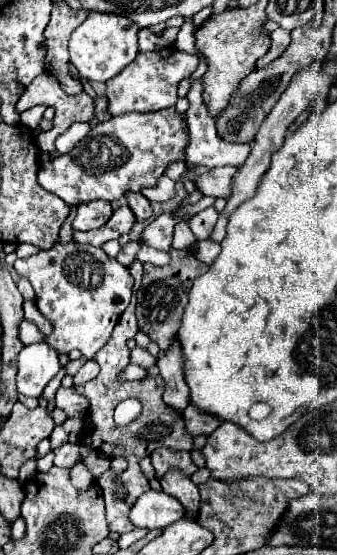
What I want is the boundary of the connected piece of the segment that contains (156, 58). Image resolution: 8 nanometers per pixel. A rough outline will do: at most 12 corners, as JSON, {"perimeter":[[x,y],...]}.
{"perimeter":[[175,48],[139,52],[107,82],[109,114],[175,106],[199,64]]}

